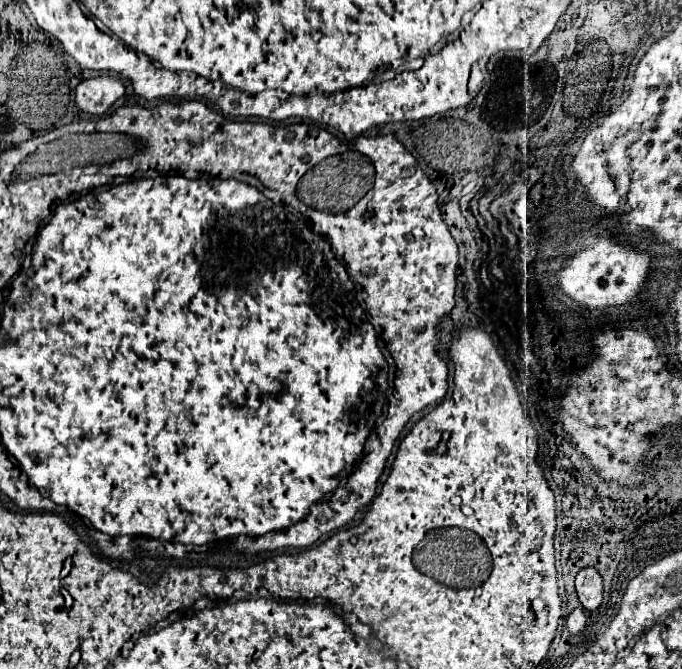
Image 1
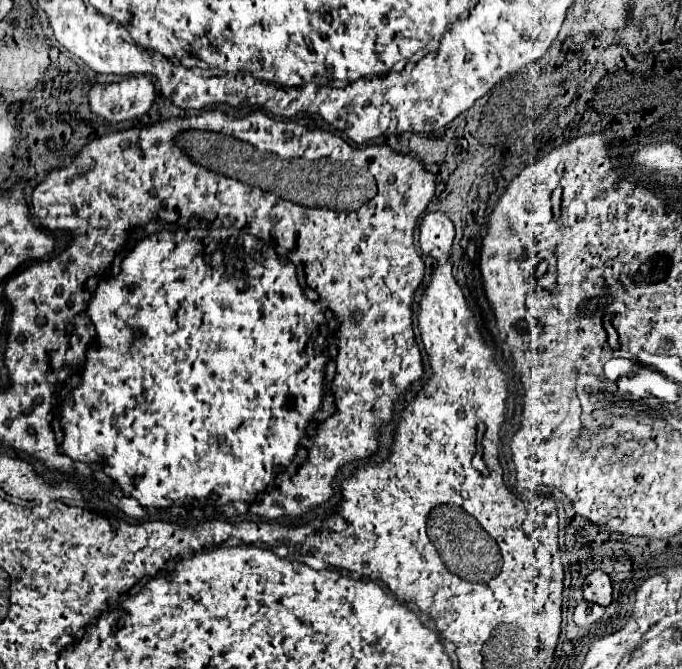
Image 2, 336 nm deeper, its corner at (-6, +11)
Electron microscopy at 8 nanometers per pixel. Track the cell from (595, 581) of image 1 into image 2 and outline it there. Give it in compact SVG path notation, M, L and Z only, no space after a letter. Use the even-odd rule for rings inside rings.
M594 570L584 580L584 600L608 606L612 602L612 582L606 572Z

